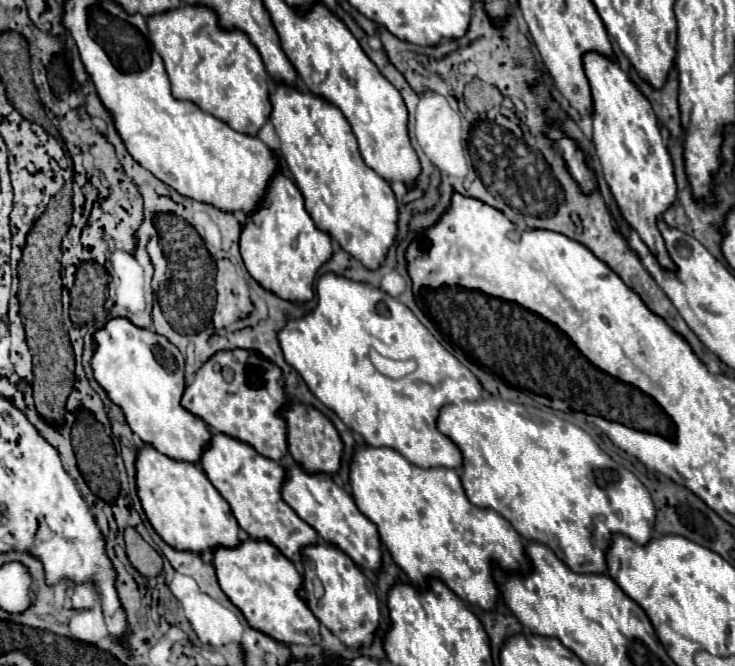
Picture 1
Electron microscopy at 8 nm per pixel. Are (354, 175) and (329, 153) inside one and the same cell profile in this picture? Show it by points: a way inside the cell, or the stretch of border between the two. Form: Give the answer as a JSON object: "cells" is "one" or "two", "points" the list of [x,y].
{"cells":"one","points":[[341,162]]}

